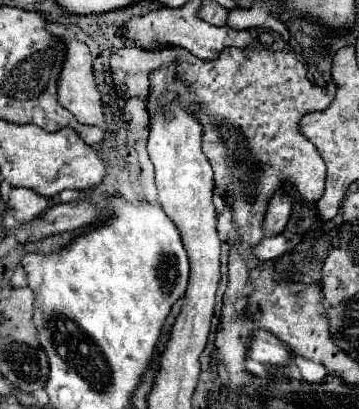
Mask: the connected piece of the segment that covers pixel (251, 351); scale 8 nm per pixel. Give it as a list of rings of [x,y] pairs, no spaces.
[[[253,330],[247,354],[249,354],[247,358],[253,358],[265,364],[275,364],[275,366],[287,364],[293,356],[289,346],[283,344],[277,336],[273,336],[267,330]]]

